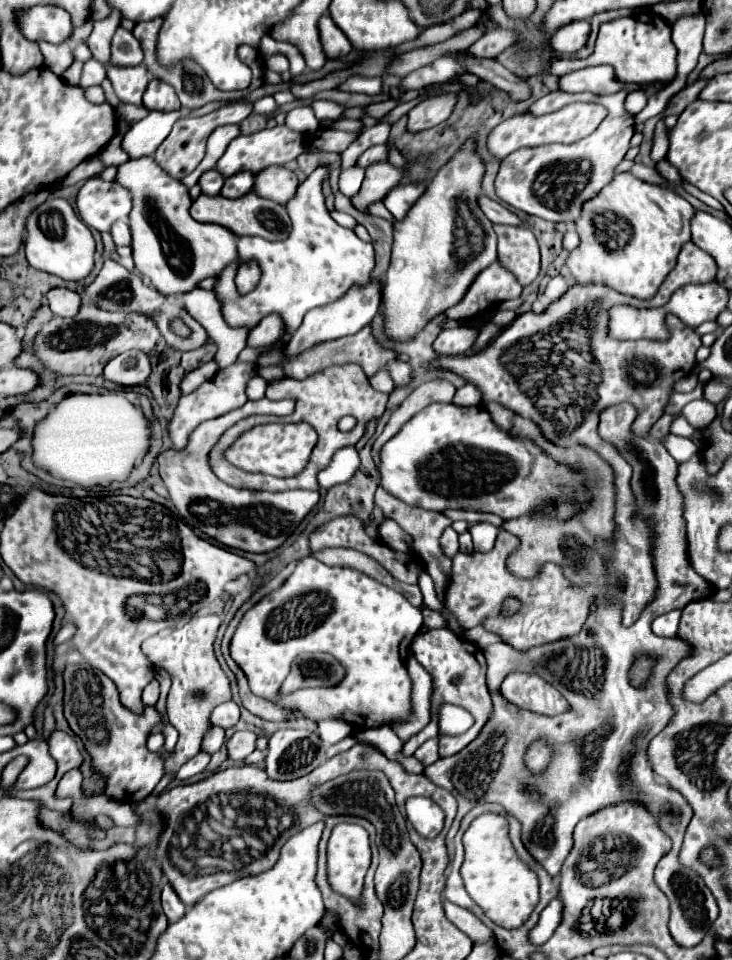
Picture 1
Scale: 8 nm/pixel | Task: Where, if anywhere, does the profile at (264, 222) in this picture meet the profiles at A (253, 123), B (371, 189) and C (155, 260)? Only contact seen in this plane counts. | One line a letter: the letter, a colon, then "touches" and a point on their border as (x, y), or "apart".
A: apart
B: apart
C: touches (210, 223)

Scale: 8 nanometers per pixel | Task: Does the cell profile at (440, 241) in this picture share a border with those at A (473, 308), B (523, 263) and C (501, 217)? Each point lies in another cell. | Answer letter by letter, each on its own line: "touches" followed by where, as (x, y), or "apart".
A: touches (469, 286)
B: touches (496, 240)
C: touches (483, 210)

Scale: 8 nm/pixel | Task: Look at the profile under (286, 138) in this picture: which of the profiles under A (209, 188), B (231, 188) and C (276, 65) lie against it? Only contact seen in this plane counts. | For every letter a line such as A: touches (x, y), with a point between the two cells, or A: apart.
A: touches (220, 172)
B: touches (240, 171)
C: apart

